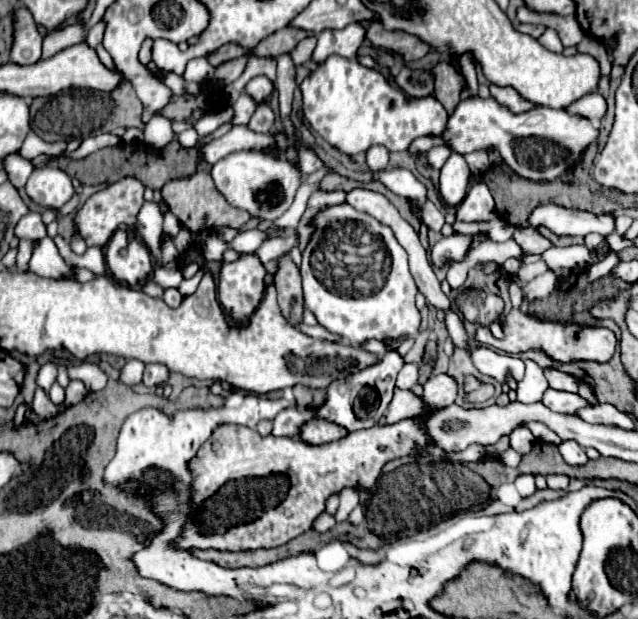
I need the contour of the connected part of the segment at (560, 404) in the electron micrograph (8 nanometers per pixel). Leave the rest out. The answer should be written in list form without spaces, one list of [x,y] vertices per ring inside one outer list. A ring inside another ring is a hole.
[[[548,389],[544,393],[542,403],[554,413],[574,413],[576,409],[588,405],[578,393],[566,393],[566,391],[556,391],[556,389]]]

